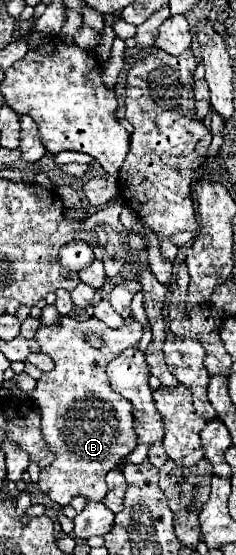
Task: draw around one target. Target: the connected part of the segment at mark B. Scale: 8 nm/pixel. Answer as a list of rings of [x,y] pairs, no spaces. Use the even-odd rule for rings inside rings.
[[[62,316],[58,326],[40,326],[40,330],[34,336],[46,356],[54,360],[54,370],[40,376],[36,390],[32,392],[32,400],[38,404],[38,410],[42,414],[42,438],[46,440],[46,446],[54,452],[54,462],[40,472],[38,486],[40,490],[54,500],[60,506],[68,506],[74,496],[84,496],[88,500],[102,500],[108,492],[106,488],[106,474],[122,464],[126,456],[136,446],[136,434],[134,434],[134,422],[132,422],[132,404],[118,396],[108,382],[106,366],[118,358],[128,346],[136,346],[142,338],[142,324],[138,322],[126,322],[120,328],[112,330],[106,324],[98,322],[96,318],[88,320],[76,320],[70,316]],[[86,334],[98,334],[104,340],[104,346],[92,348],[84,336]]]

